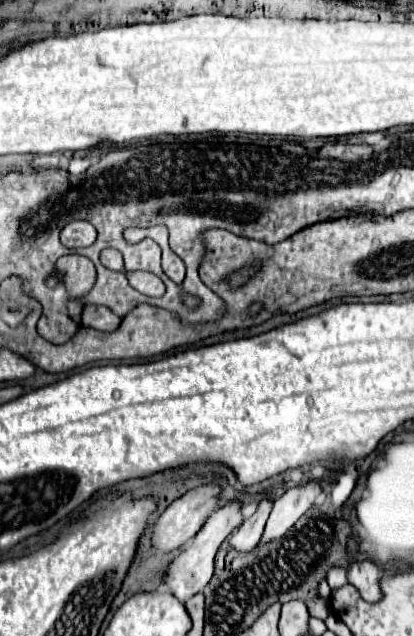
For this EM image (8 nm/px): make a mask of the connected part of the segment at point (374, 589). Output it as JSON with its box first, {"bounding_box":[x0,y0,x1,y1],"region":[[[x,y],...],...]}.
{"bounding_box":[349,562,383,604],"region":[[[355,562],[349,568],[349,584],[357,588],[357,592],[365,602],[373,604],[383,598],[381,580],[383,580],[383,574],[373,562]]]}

